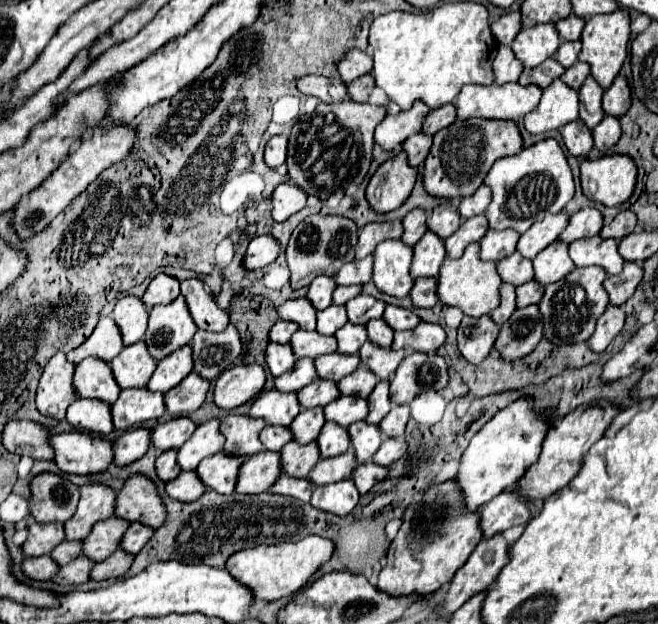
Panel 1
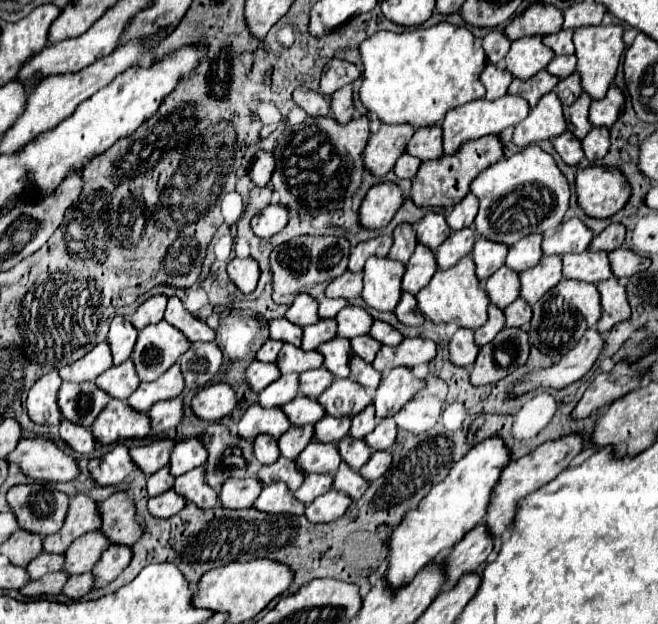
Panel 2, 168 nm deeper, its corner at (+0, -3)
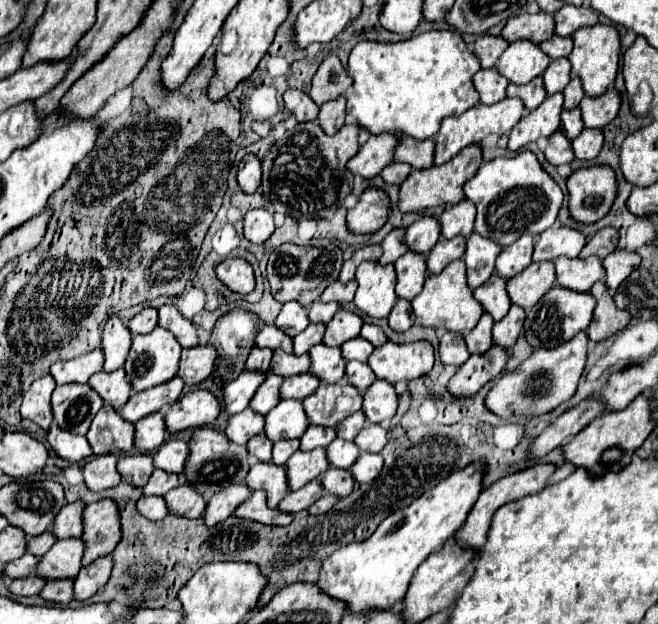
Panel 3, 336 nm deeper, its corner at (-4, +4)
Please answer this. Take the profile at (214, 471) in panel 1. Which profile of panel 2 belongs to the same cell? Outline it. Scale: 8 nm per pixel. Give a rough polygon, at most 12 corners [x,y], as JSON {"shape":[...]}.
{"shape":[[204,466],[176,478],[174,490],[202,508],[218,506]]}

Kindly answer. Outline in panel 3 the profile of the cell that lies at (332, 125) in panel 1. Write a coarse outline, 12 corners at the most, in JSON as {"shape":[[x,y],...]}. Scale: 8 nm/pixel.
{"shape":[[358,125],[286,131],[262,159],[276,213],[324,219],[352,191]]}

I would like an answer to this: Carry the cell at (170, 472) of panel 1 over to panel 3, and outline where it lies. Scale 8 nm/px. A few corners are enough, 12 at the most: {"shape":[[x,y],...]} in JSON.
{"shape":[[154,469],[144,495],[164,497],[178,487],[178,475]]}

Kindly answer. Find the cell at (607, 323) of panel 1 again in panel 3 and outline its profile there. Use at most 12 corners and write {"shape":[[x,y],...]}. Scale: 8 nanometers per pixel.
{"shape":[[584,331],[534,349],[484,397],[498,417],[538,417],[576,393]]}

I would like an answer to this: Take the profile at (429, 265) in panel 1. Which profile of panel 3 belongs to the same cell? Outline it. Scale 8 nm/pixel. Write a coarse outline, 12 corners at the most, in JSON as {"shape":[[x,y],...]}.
{"shape":[[408,251],[394,263],[396,295],[412,301],[426,279],[426,257]]}

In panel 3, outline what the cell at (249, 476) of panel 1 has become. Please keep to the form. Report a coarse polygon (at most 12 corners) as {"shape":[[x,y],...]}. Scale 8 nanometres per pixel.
{"shape":[[240,483],[214,493],[202,515],[216,527],[244,503],[252,491]]}

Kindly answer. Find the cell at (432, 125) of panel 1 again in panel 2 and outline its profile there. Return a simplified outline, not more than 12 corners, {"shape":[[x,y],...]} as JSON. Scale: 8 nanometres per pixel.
{"shape":[[440,124],[418,128],[406,152],[420,160],[440,158]]}

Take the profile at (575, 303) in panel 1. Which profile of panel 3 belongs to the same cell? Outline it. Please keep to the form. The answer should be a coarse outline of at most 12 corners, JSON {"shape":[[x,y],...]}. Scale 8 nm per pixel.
{"shape":[[552,287],[526,313],[534,349],[586,331],[594,297]]}

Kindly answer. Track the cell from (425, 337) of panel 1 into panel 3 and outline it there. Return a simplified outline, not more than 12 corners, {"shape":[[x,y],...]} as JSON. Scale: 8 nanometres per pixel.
{"shape":[[428,341],[386,343],[368,365],[378,379],[398,383],[430,373]]}

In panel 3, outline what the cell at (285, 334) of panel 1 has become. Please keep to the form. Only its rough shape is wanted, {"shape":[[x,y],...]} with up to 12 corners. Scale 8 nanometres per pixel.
{"shape":[[254,347],[244,369],[266,373],[272,351]]}

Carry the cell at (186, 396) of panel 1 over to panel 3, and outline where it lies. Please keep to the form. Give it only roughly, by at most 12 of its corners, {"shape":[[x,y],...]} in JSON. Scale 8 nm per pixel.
{"shape":[[162,413],[140,419],[134,433],[138,453],[156,451],[166,441]]}

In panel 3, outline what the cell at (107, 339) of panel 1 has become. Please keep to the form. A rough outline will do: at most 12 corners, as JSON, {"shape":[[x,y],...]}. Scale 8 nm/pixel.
{"shape":[[102,351],[50,367],[56,385],[88,383],[102,369]]}

